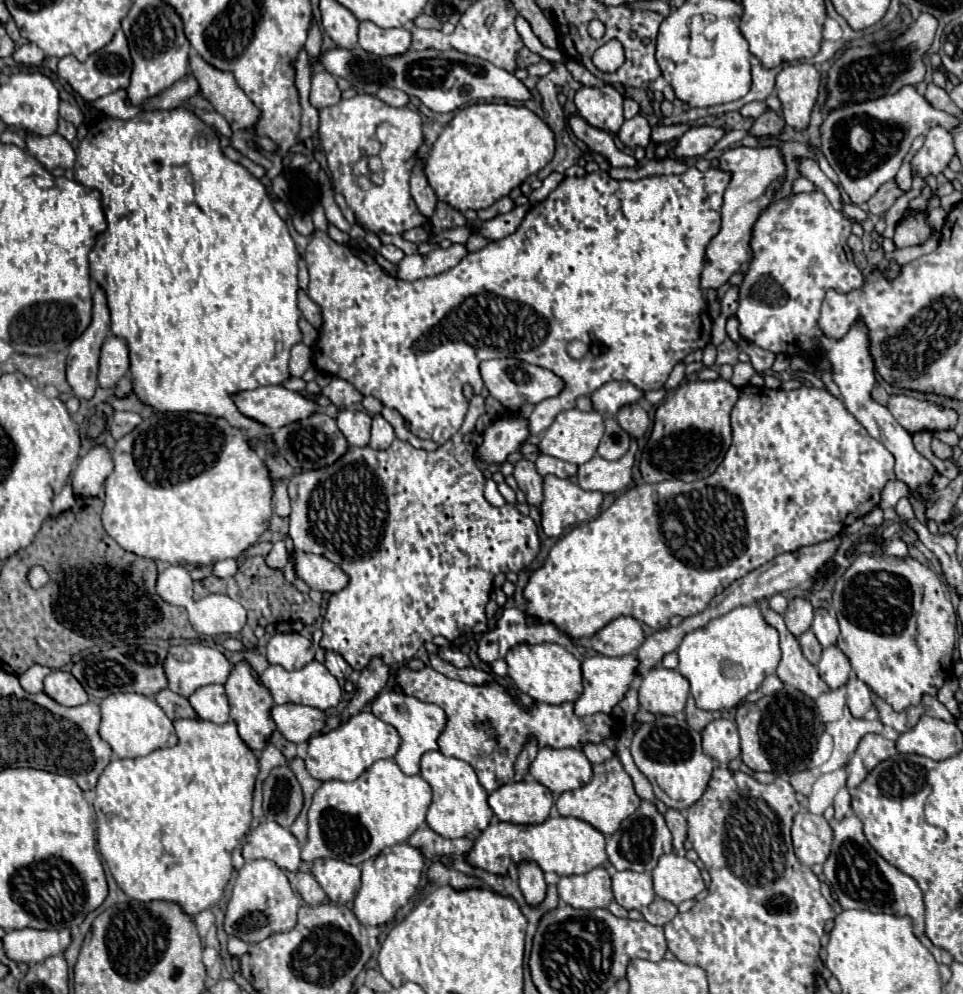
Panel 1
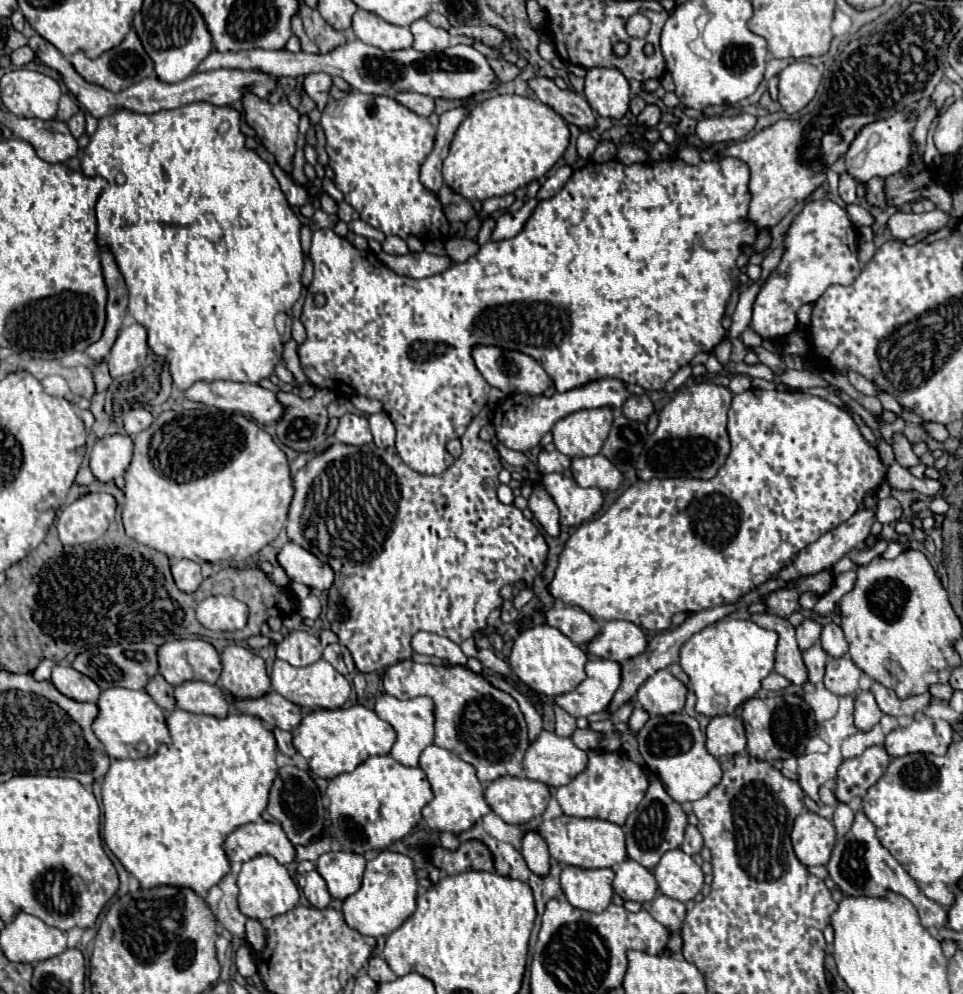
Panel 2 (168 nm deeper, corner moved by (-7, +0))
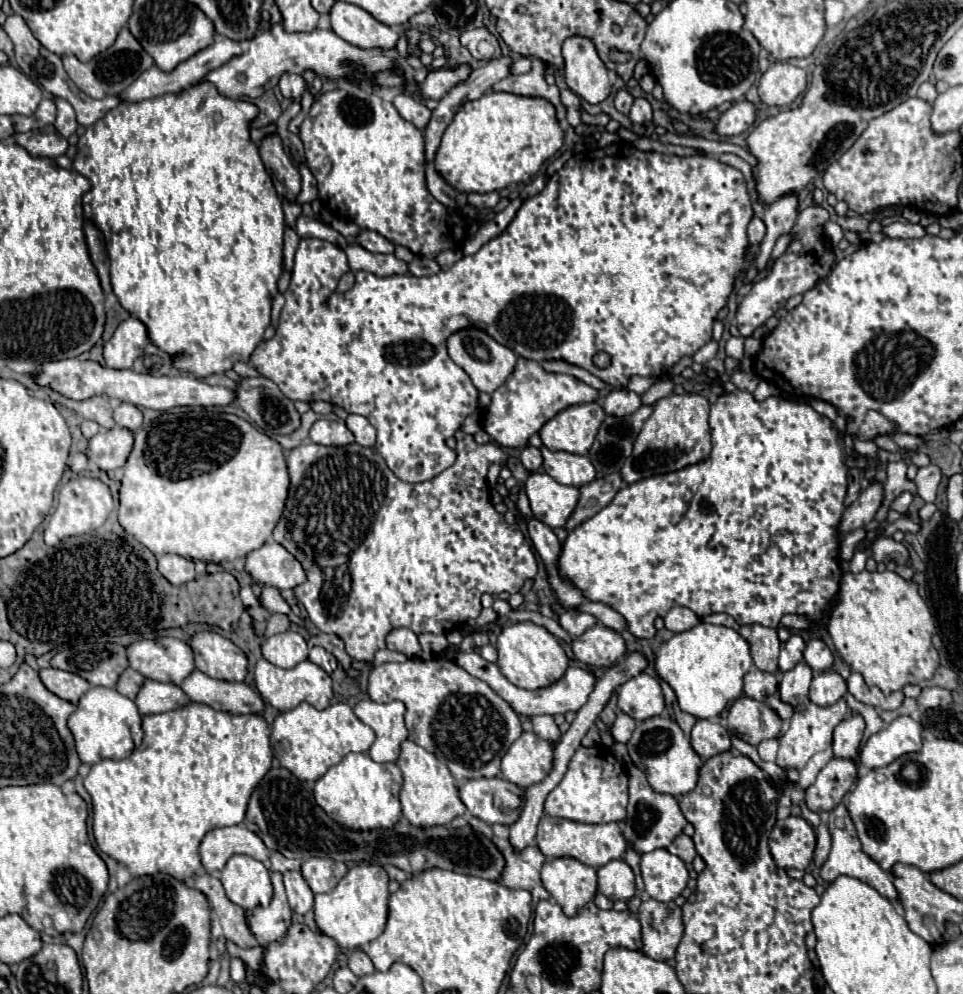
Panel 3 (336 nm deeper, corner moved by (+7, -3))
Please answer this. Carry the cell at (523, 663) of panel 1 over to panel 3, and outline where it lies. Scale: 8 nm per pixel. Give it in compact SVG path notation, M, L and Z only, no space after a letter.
M517 622L505 626L497 638L497 652L499 652L497 664L501 668L501 674L511 684L525 690L537 690L557 682L569 666L567 654L563 652L557 638L547 628L537 626L533 622Z

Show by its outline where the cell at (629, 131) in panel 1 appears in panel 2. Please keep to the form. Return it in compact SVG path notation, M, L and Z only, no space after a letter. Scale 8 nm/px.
M647 105L647 107L637 115L637 123L639 123L639 125L645 125L645 127L655 127L655 125L659 123L659 119L661 119L661 111L659 111L659 107L655 107L655 105Z

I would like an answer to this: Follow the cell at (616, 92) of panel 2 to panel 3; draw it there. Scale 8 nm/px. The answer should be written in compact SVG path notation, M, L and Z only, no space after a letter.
M569 36L563 42L563 60L565 82L577 96L589 104L599 104L609 96L611 84L607 78L607 68L589 38Z

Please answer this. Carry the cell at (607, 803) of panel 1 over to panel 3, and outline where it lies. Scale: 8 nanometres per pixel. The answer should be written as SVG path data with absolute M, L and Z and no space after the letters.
M579 746L573 754L567 774L549 792L545 800L545 812L555 818L567 818L585 824L605 824L625 820L627 808L627 774L615 760L609 748L603 746Z

